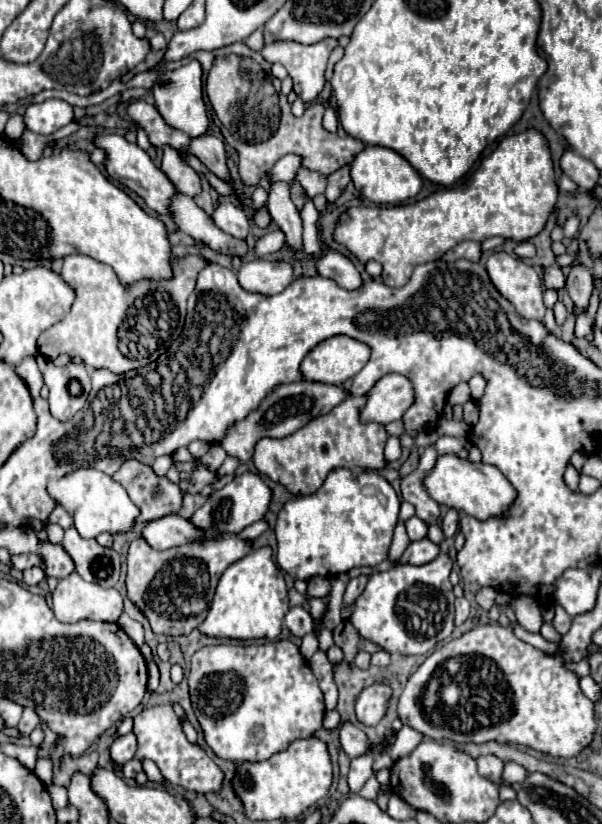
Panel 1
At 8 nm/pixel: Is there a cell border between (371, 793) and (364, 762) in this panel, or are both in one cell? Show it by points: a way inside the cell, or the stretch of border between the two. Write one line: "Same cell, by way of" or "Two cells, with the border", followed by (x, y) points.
Two cells, with the border (358, 793), (362, 789), (362, 786), (364, 786), (364, 784), (368, 781), (368, 778), (370, 778), (370, 776), (373, 775)

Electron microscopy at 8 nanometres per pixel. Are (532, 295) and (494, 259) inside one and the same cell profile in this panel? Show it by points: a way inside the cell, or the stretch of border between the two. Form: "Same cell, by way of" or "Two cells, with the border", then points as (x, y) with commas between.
Same cell, by way of (529, 295), (507, 285)

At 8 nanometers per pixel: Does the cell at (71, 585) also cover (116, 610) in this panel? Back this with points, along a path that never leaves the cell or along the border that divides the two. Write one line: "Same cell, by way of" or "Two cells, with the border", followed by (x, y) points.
Same cell, by way of (93, 595)

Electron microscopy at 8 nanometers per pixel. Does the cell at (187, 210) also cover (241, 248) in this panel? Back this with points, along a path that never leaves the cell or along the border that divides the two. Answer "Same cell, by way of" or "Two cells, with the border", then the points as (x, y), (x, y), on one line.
Same cell, by way of (229, 241)

